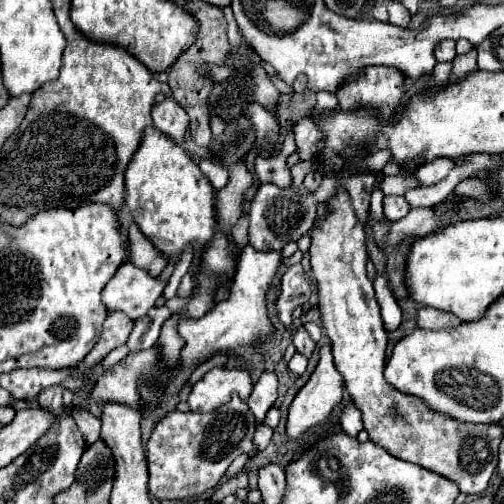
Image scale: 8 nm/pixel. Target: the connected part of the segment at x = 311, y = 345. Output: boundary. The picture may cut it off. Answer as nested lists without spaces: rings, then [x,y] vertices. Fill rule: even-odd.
[[[301,325],[301,327],[297,327],[295,337],[293,337],[293,343],[295,343],[297,351],[299,351],[299,353],[303,353],[305,357],[309,357],[309,355],[313,353],[313,349],[315,349],[315,341],[311,339],[311,335],[307,333],[307,329],[305,329],[303,325]]]

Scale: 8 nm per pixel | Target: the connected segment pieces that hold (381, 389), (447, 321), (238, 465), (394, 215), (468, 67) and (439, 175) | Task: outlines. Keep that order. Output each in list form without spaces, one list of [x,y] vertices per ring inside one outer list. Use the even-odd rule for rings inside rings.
[[[355,173],[355,175],[341,175],[337,193],[327,201],[329,203],[329,217],[323,221],[321,227],[313,229],[313,243],[311,243],[311,267],[313,277],[319,287],[319,307],[321,307],[321,319],[325,325],[325,331],[331,339],[335,367],[343,375],[345,387],[361,411],[363,417],[363,429],[369,433],[369,439],[383,447],[387,453],[395,455],[397,459],[415,463],[419,467],[425,467],[429,471],[435,471],[451,481],[455,481],[461,489],[461,493],[467,495],[481,495],[495,471],[495,459],[497,449],[503,439],[503,427],[499,425],[483,425],[483,423],[463,423],[449,415],[433,411],[423,399],[413,401],[413,395],[397,391],[393,385],[389,385],[383,377],[385,369],[385,347],[387,347],[387,331],[379,313],[379,305],[375,301],[373,283],[367,277],[365,261],[365,231],[363,225],[369,219],[369,199],[377,185],[377,179],[373,173]]]
[[[431,307],[419,309],[415,321],[417,321],[417,327],[423,327],[423,329],[445,329],[445,327],[455,327],[461,323],[459,317],[451,313],[443,313],[439,309],[431,309]]]
[[[240,455],[231,463],[231,467],[227,469],[227,473],[225,473],[225,477],[221,479],[221,481],[227,481],[227,479],[231,479],[231,477],[235,477],[235,475],[239,475],[243,468],[245,467],[245,463],[247,463],[248,457],[247,455]]]
[[[393,195],[393,197],[383,199],[383,211],[389,221],[399,221],[411,211],[411,205],[405,201],[405,197]]]
[[[471,49],[469,53],[465,55],[457,55],[455,61],[453,61],[453,71],[451,71],[451,77],[449,79],[459,79],[471,71],[477,69],[477,51]]]
[[[435,159],[435,161],[431,161],[431,163],[421,165],[421,167],[415,171],[415,177],[417,177],[417,181],[419,181],[423,187],[431,187],[431,185],[443,181],[443,179],[449,175],[449,171],[453,169],[453,165],[455,165],[455,163],[451,163],[451,159],[449,159],[449,161],[447,161],[447,159]]]

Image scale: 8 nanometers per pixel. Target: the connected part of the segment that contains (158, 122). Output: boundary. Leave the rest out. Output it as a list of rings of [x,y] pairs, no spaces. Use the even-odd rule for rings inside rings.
[[[163,99],[153,107],[153,125],[175,145],[183,145],[189,127],[189,117],[185,109],[175,103],[175,99]]]

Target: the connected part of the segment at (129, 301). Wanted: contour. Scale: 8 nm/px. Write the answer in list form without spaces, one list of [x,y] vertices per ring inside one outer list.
[[[123,263],[117,269],[117,275],[105,285],[101,293],[101,301],[109,313],[121,311],[131,321],[147,315],[147,311],[155,305],[155,301],[163,293],[163,283],[147,275],[147,271]]]

